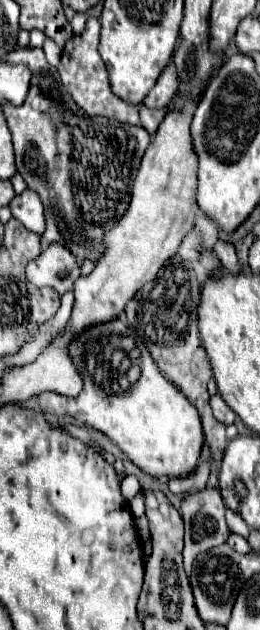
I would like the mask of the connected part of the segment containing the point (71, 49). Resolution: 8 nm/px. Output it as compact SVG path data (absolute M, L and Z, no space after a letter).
M88 18L86 26L80 34L74 34L70 42L66 42L62 50L62 60L58 64L58 74L62 86L68 90L68 94L76 100L76 104L86 110L90 116L106 116L106 118L116 118L120 122L128 122L134 126L140 126L140 116L138 116L138 106L130 106L128 102L122 102L118 96L112 94L110 82L106 68L102 66L102 58L98 54L98 34L100 34L100 20L98 18Z

